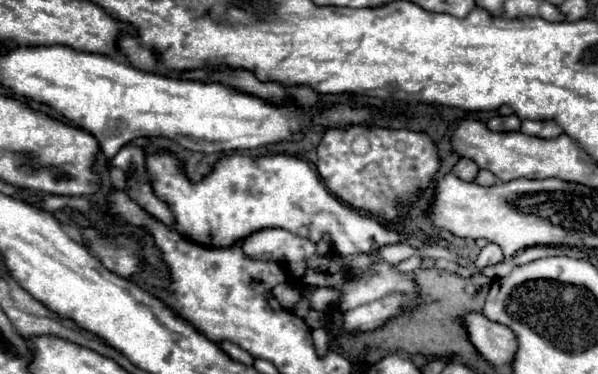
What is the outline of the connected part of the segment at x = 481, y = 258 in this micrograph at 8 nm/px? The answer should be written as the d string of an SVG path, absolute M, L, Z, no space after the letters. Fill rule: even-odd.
M488 243L488 245L480 251L480 255L474 259L474 269L476 269L476 271L484 271L484 267L496 265L496 263L500 263L502 259L504 259L502 249L500 249L498 245L494 245L494 243Z

